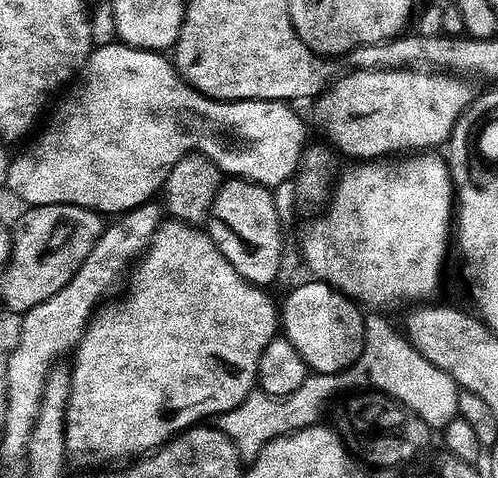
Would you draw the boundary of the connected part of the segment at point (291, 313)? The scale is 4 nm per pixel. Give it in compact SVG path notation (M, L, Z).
M319 280L296 286L282 302L282 334L294 344L309 371L339 374L348 369L364 350L364 320L361 307L347 294Z

